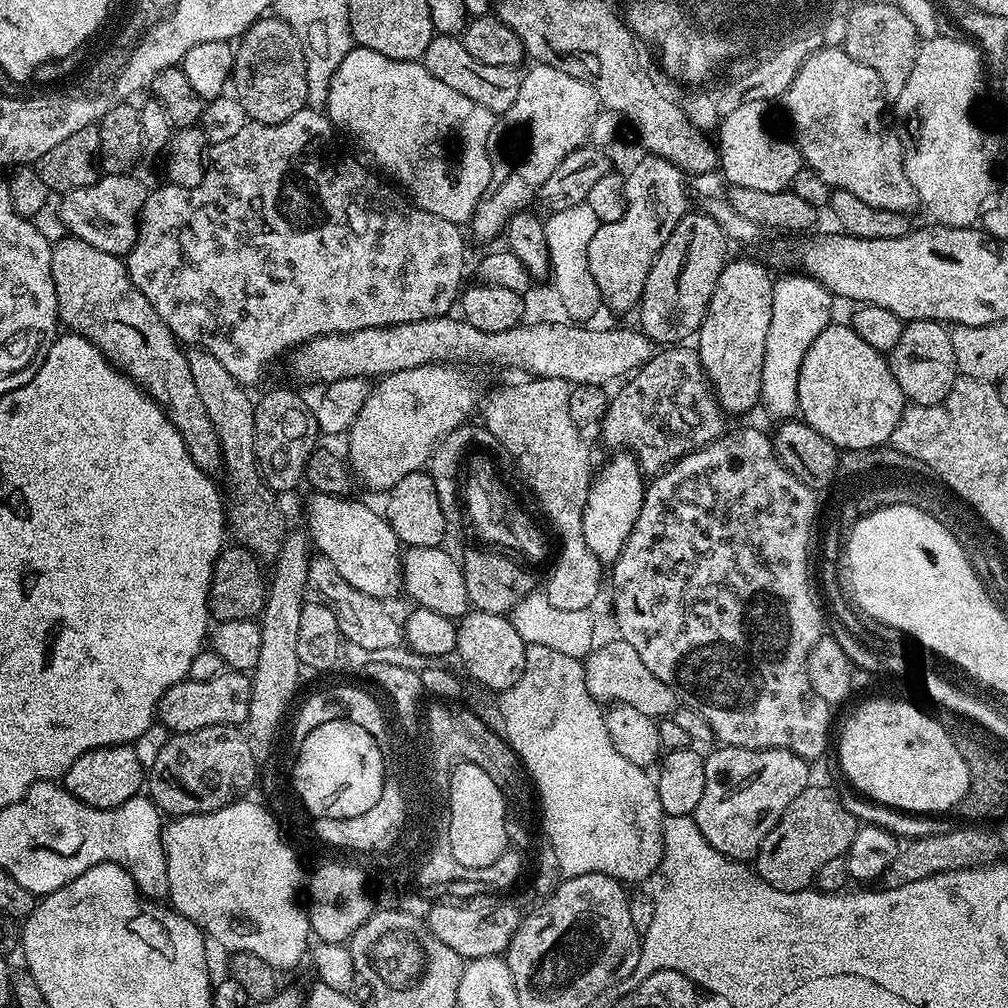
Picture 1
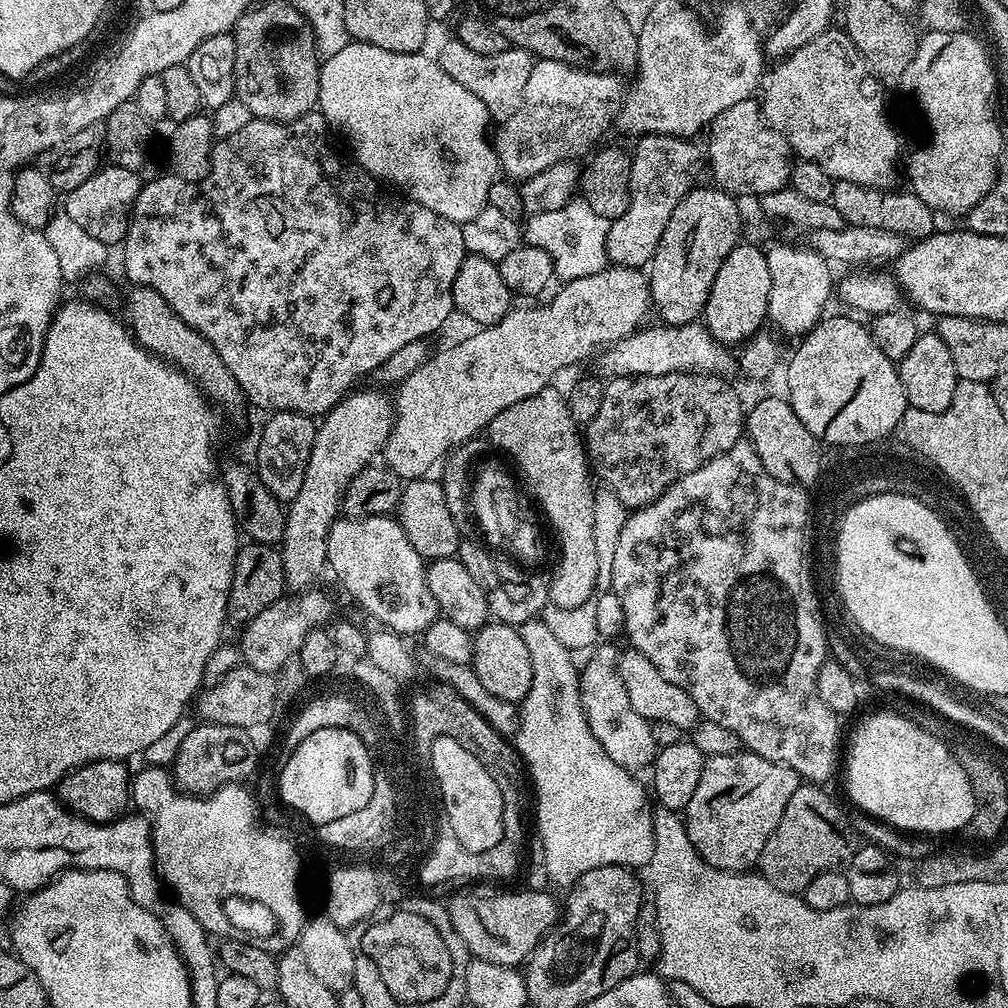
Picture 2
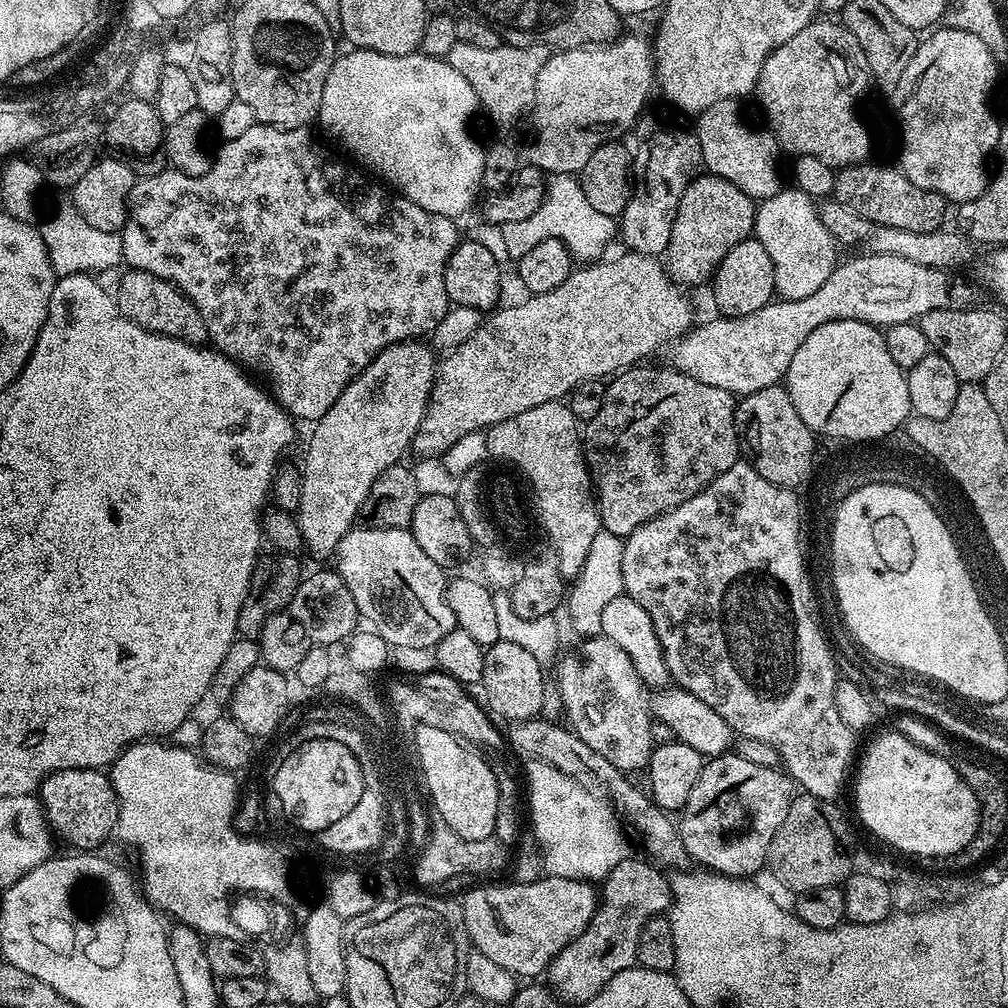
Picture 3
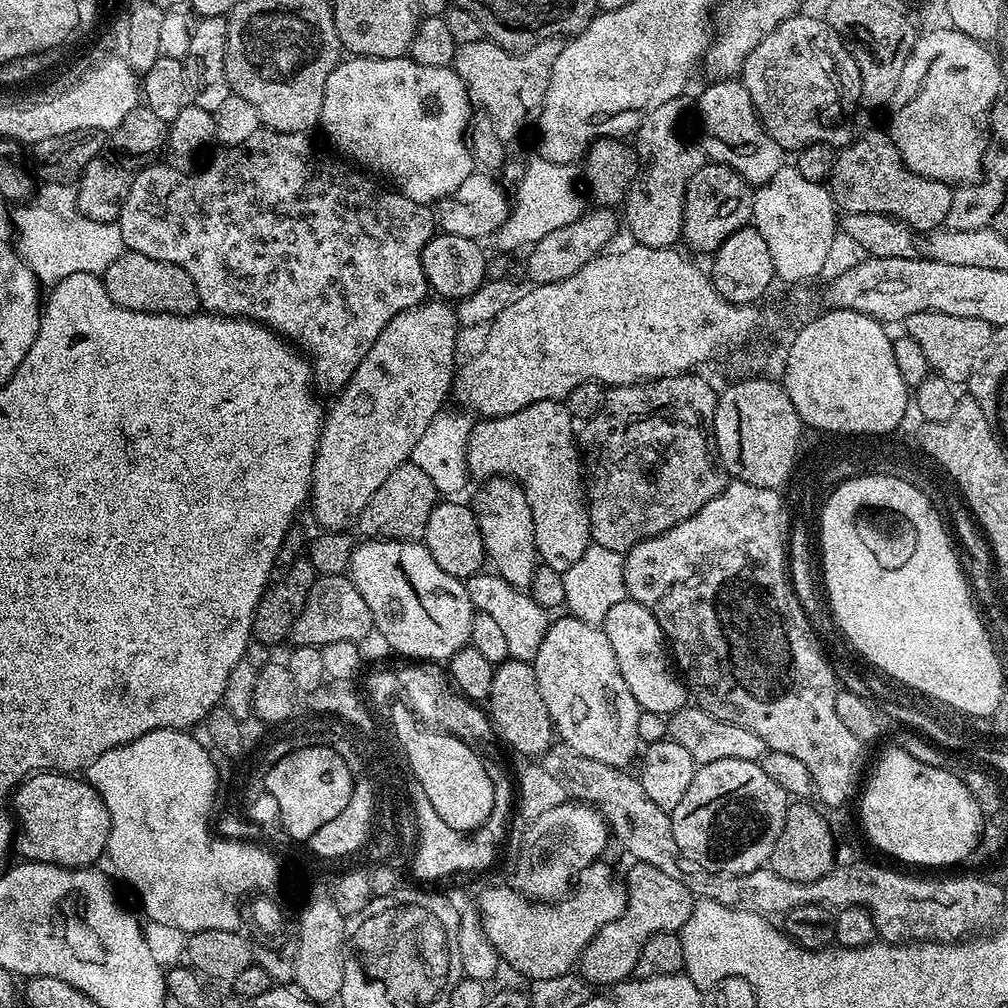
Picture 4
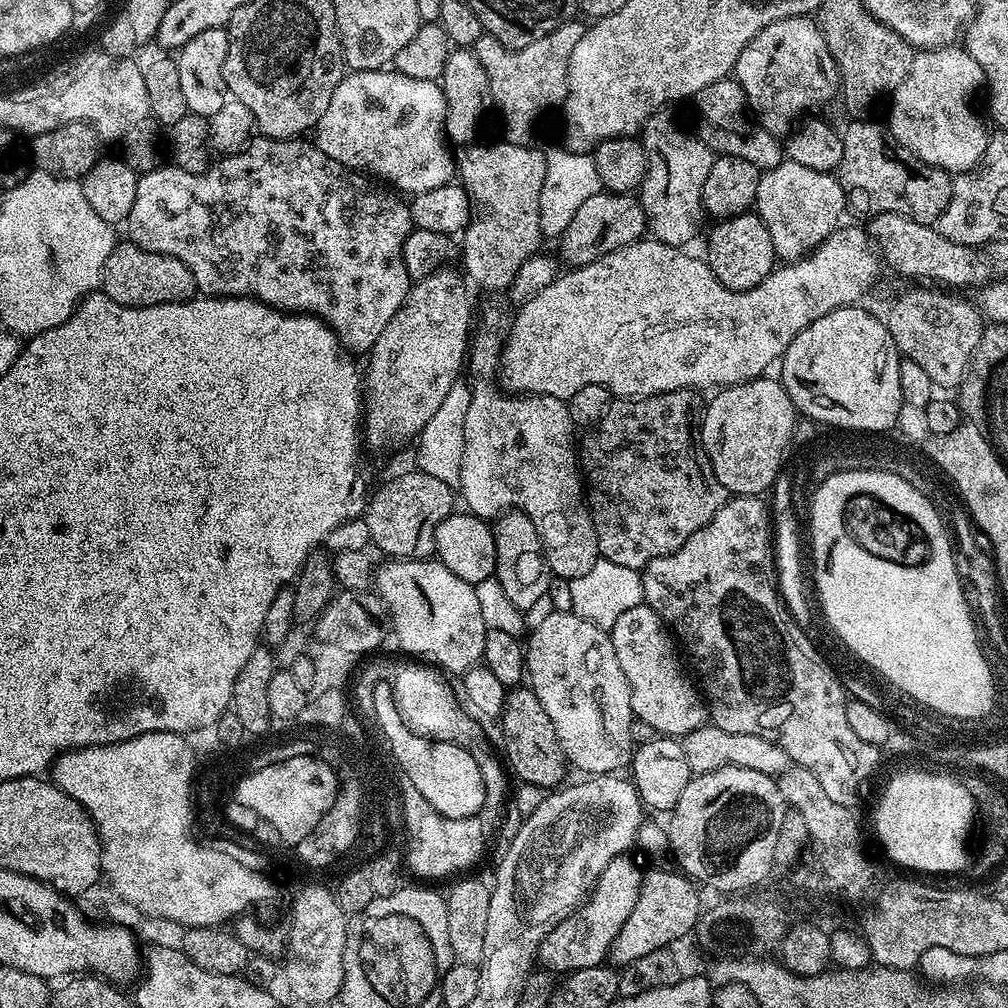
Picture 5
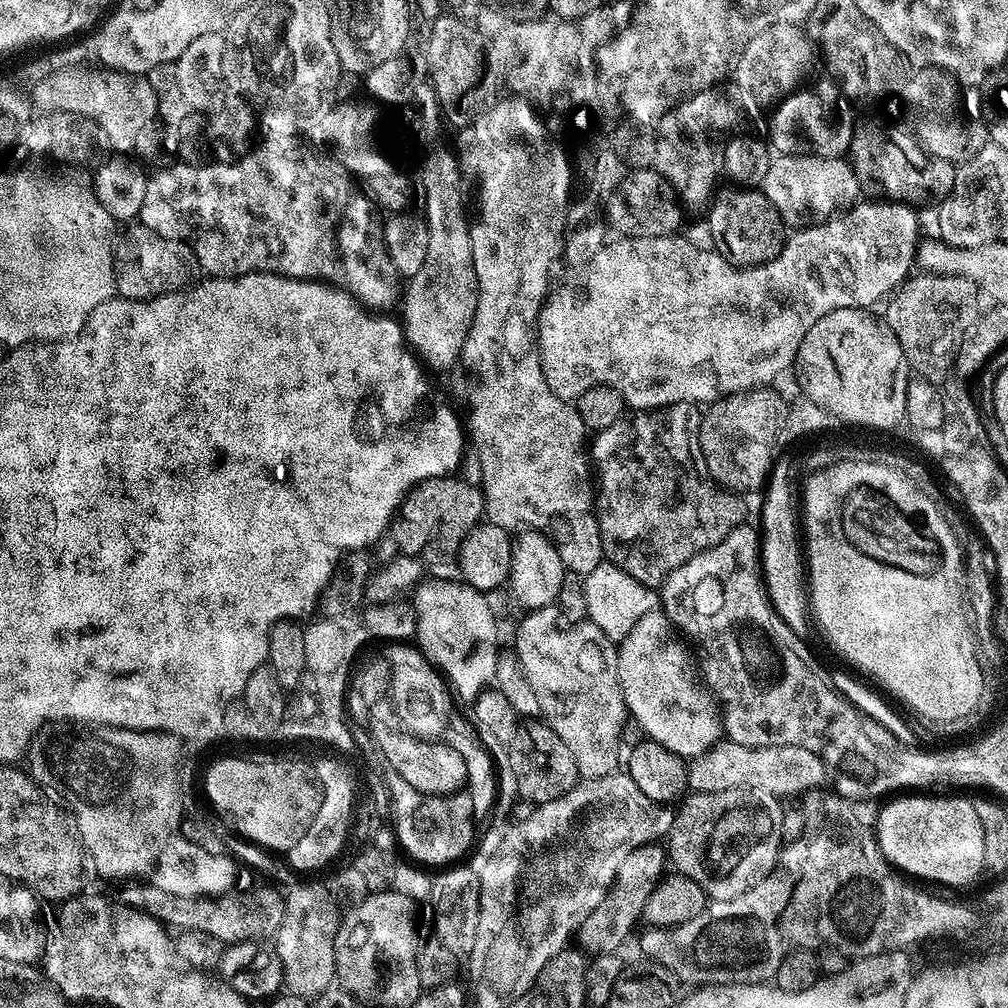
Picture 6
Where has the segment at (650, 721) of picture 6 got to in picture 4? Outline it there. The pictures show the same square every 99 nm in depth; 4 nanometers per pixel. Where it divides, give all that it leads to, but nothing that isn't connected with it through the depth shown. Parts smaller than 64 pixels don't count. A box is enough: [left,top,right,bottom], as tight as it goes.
[602,598,690,718]

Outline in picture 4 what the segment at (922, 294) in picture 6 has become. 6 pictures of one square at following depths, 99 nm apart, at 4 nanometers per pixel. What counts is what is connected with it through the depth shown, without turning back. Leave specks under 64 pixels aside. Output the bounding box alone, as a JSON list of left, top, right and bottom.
[902,312,993,386]

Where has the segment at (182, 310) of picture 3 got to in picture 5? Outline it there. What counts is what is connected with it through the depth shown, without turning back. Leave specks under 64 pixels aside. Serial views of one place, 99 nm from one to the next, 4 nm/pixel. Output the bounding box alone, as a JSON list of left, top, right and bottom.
[100,242,197,308]

